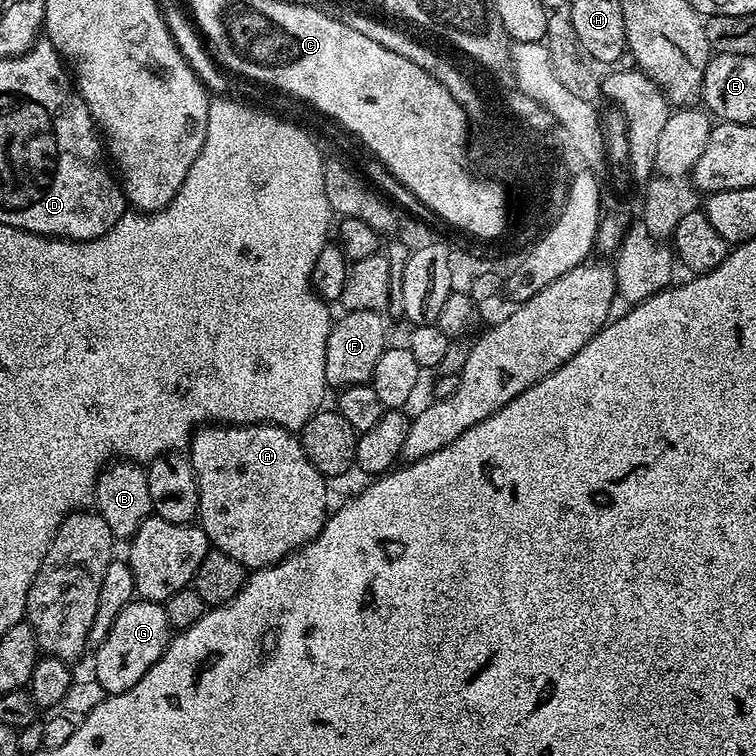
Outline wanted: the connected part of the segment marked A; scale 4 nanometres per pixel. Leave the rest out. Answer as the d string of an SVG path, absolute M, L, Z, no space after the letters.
M213 423L211 426L201 426L192 434L190 459L192 469L196 475L196 485L198 486L198 502L200 503L199 527L204 529L204 532L208 536L208 543L215 551L222 554L230 554L230 558L234 558L234 562L238 562L246 570L269 568L271 564L276 564L279 560L285 560L291 552L298 551L302 546L309 544L314 538L318 538L322 526L329 518L329 481L317 470L314 462L310 462L310 458L306 458L306 450L302 450L299 435L293 434L289 429L279 428L273 424Z

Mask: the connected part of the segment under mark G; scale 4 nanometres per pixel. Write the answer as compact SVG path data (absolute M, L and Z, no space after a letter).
M133 599L114 618L114 626L110 626L110 634L106 642L102 642L100 648L95 649L96 656L96 679L102 686L105 694L122 694L162 658L162 654L168 648L170 629L168 619L164 613L163 603L155 600Z

